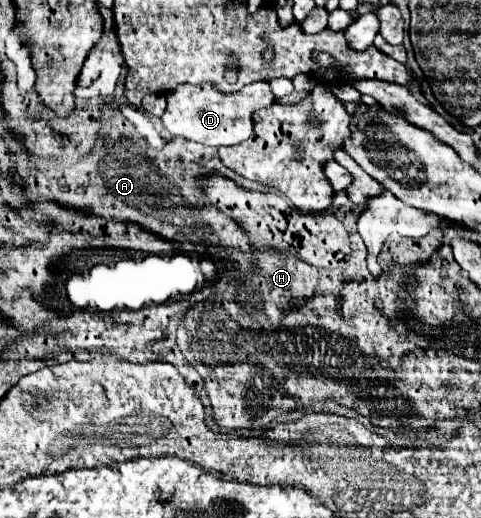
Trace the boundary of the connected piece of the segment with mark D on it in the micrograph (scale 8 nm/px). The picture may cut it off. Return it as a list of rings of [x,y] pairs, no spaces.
[[[264,81],[246,85],[242,91],[236,93],[220,93],[208,83],[204,85],[180,85],[166,93],[168,107],[162,115],[164,127],[172,135],[180,135],[190,141],[198,141],[212,147],[230,147],[246,141],[254,133],[254,121],[252,113],[256,109],[264,109],[276,103],[274,93],[270,91],[270,85]]]

